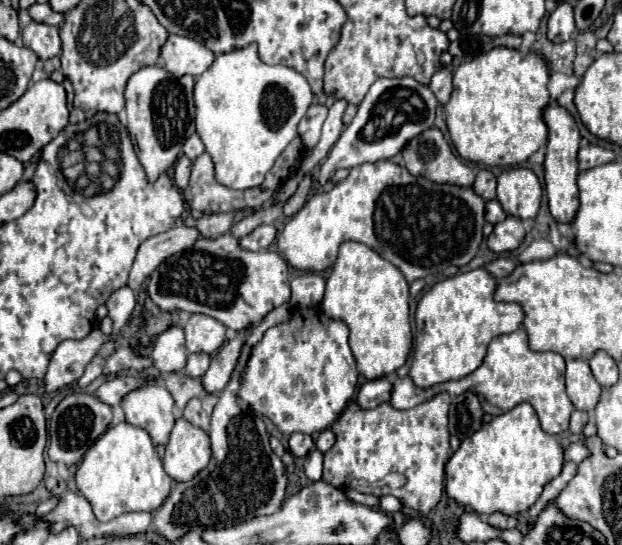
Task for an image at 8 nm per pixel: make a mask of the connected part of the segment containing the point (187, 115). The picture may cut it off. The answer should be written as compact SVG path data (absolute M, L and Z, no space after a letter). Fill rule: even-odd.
M160 65L144 67L136 71L126 85L126 113L128 133L132 137L138 161L152 183L178 161L184 141L196 133L194 129L194 99L192 99L194 77L174 77Z

